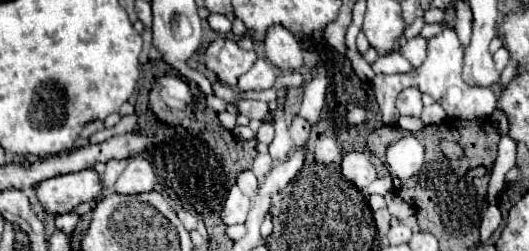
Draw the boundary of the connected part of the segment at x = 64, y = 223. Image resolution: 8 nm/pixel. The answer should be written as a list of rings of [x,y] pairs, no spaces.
[[[76,213],[60,215],[60,217],[56,219],[56,227],[58,227],[58,229],[62,229],[66,235],[72,235],[72,231],[74,231],[74,227],[76,227],[78,219],[80,219],[80,215],[76,215]]]

